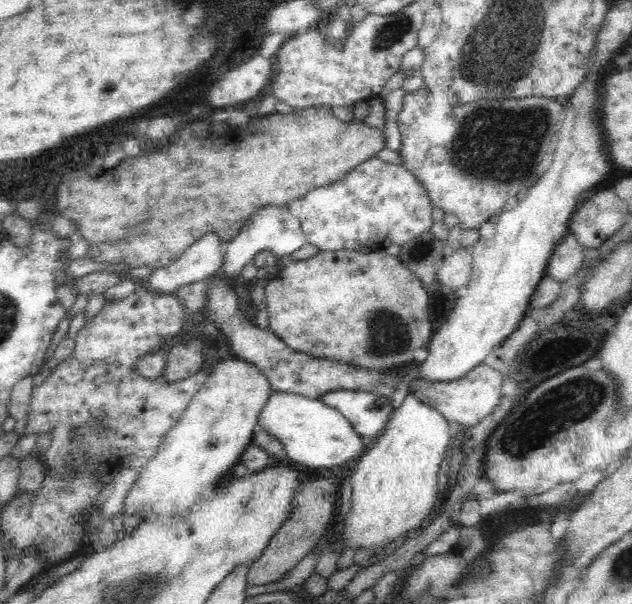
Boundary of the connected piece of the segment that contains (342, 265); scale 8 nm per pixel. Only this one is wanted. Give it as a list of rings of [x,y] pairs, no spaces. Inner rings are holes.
[[[384,248],[360,253],[354,250],[319,251],[313,257],[304,260],[291,260],[278,269],[278,272],[264,287],[266,311],[268,312],[268,330],[279,337],[292,351],[307,353],[312,357],[343,361],[364,369],[390,369],[401,367],[413,359],[414,351],[426,347],[433,337],[436,325],[430,323],[428,316],[428,294],[417,275],[414,275],[396,256],[386,254]]]

